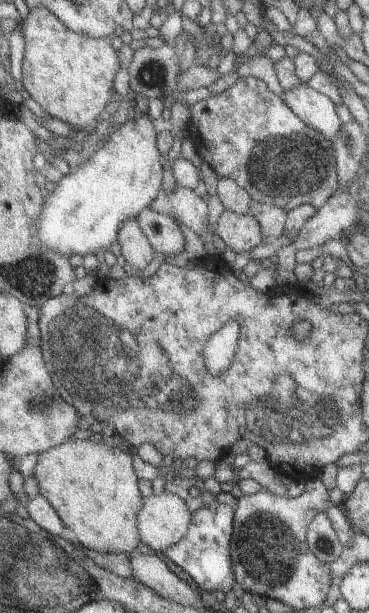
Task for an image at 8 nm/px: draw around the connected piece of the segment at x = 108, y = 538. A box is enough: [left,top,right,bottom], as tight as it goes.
[34,437,146,555]

